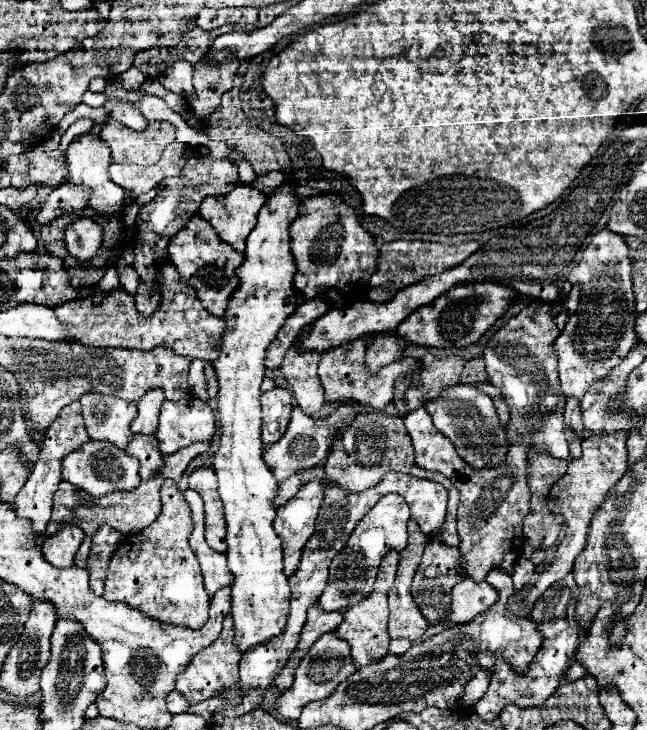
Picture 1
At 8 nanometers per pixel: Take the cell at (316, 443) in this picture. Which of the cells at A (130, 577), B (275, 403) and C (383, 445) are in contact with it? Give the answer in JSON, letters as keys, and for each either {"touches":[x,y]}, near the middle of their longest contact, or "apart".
{"A":"apart","B":{"touches":[284,431]},"C":{"touches":[339,437]}}

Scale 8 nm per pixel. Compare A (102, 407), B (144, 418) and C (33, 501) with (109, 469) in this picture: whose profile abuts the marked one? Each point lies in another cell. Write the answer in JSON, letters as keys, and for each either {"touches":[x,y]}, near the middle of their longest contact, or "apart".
{"A":{"touches":[108,442]},"B":"apart","C":{"touches":[67,454]}}

